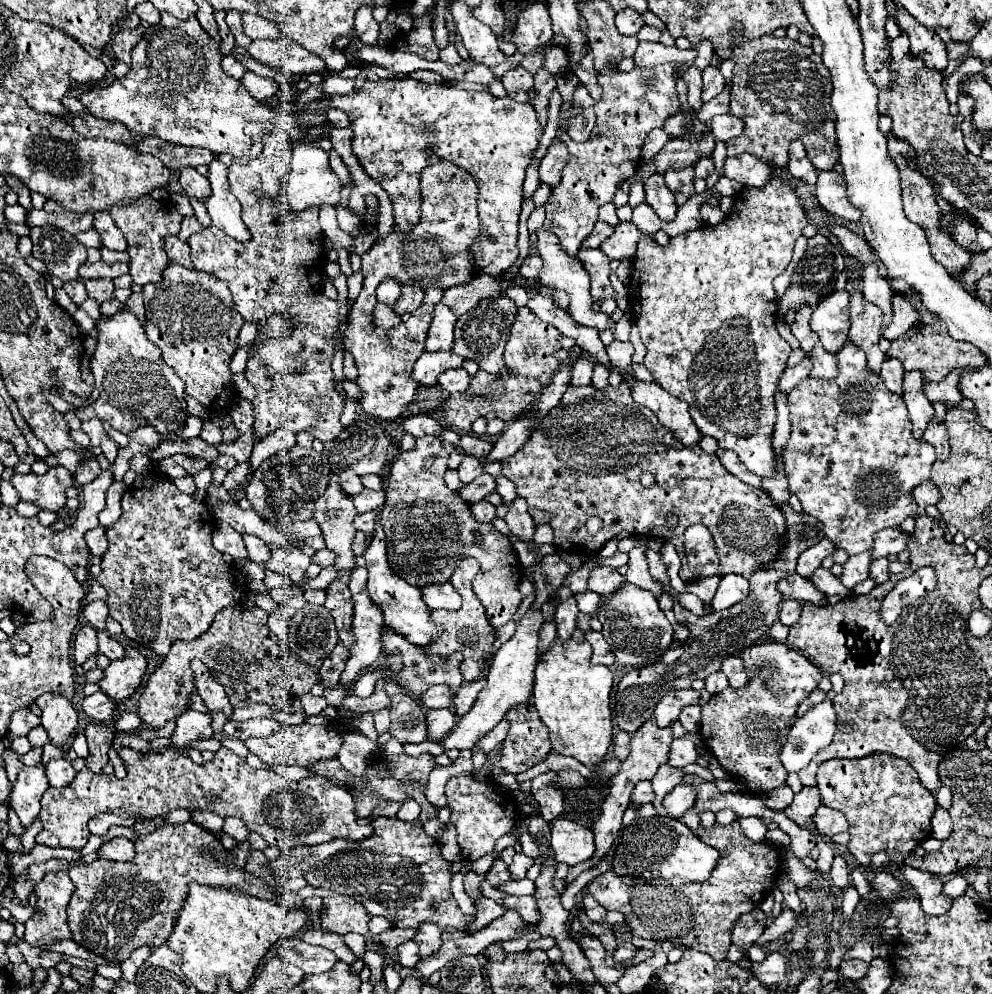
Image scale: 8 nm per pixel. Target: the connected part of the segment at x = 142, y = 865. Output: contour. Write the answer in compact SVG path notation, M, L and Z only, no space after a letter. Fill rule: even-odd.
M186 821L180 825L168 823L156 829L154 833L150 833L150 837L142 837L140 841L136 841L136 859L130 863L116 863L106 859L96 859L88 865L70 863L68 875L76 885L76 891L68 905L68 927L72 929L74 941L106 959L124 961L130 957L132 951L136 951L142 945L152 945L152 947L166 945L176 925L176 917L188 897L190 883L198 881L202 885L218 885L218 887L234 887L234 889L248 887L248 885L252 885L254 889L264 887L262 877L252 875L240 867L222 865L218 861L220 855L228 855L222 843L216 841L216 837L210 831L202 829L192 821Z

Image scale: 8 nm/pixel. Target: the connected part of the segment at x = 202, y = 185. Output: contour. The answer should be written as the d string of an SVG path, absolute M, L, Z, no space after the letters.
M186 167L180 171L180 185L188 197L194 197L198 201L206 201L212 195L210 181L200 175L194 167Z

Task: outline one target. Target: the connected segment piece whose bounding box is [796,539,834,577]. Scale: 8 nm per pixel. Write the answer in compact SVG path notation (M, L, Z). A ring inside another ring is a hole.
M822 539L818 541L814 547L808 547L800 557L798 557L798 563L796 563L796 573L802 575L802 577L810 577L822 563L822 559L826 555L832 555L834 553L834 545L832 541L828 539Z

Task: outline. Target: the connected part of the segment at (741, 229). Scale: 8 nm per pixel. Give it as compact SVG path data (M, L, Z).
M774 177L772 181L768 181L768 185L764 185L762 189L756 187L744 187L738 195L736 201L730 209L730 213L726 215L726 219L718 225L704 225L700 229L676 235L670 239L668 245L660 247L656 241L652 241L652 237L644 237L644 241L640 241L634 263L632 263L632 279L630 279L630 305L632 305L632 315L634 321L640 329L640 339L648 349L648 355L644 357L644 365L648 371L652 371L652 375L656 377L656 383L660 387L664 387L670 395L684 399L690 405L690 415L698 427L698 431L702 435L710 435L718 441L720 449L732 449L740 461L756 475L760 477L772 477L776 471L776 455L774 455L774 447L772 447L772 435L774 435L774 423L776 423L776 405L774 405L774 393L776 393L776 381L780 377L780 373L786 369L786 361L790 355L790 345L788 341L784 341L778 331L776 331L776 309L778 309L778 301L776 301L776 291L772 287L772 281L786 271L788 263L792 261L792 251L794 251L794 241L802 235L802 229L808 225L806 215L798 203L796 193L782 183L778 177Z

